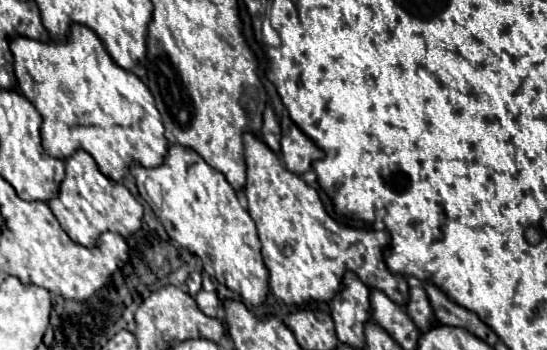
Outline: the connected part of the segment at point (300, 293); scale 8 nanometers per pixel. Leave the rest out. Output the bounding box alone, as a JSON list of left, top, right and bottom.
[243,134,407,304]

